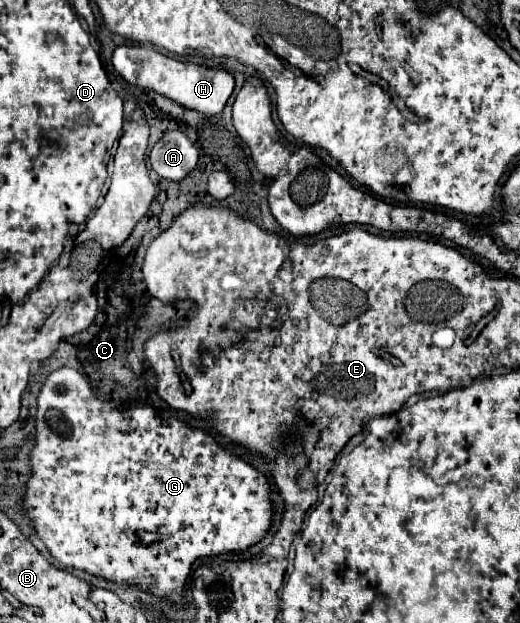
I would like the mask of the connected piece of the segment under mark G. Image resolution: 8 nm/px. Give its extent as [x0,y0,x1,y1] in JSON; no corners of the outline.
[24,367,272,605]

